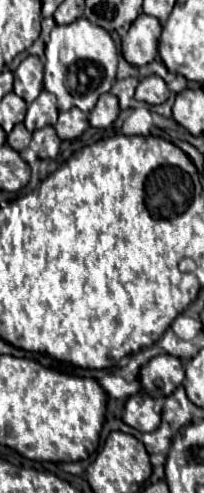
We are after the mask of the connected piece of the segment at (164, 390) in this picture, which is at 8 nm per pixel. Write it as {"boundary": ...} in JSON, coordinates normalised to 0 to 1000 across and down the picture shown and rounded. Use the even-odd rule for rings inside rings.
{"boundary":[[[765,720],[686,748],[696,789],[725,793],[755,809],[833,801],[902,773],[902,744],[873,724]]]}

